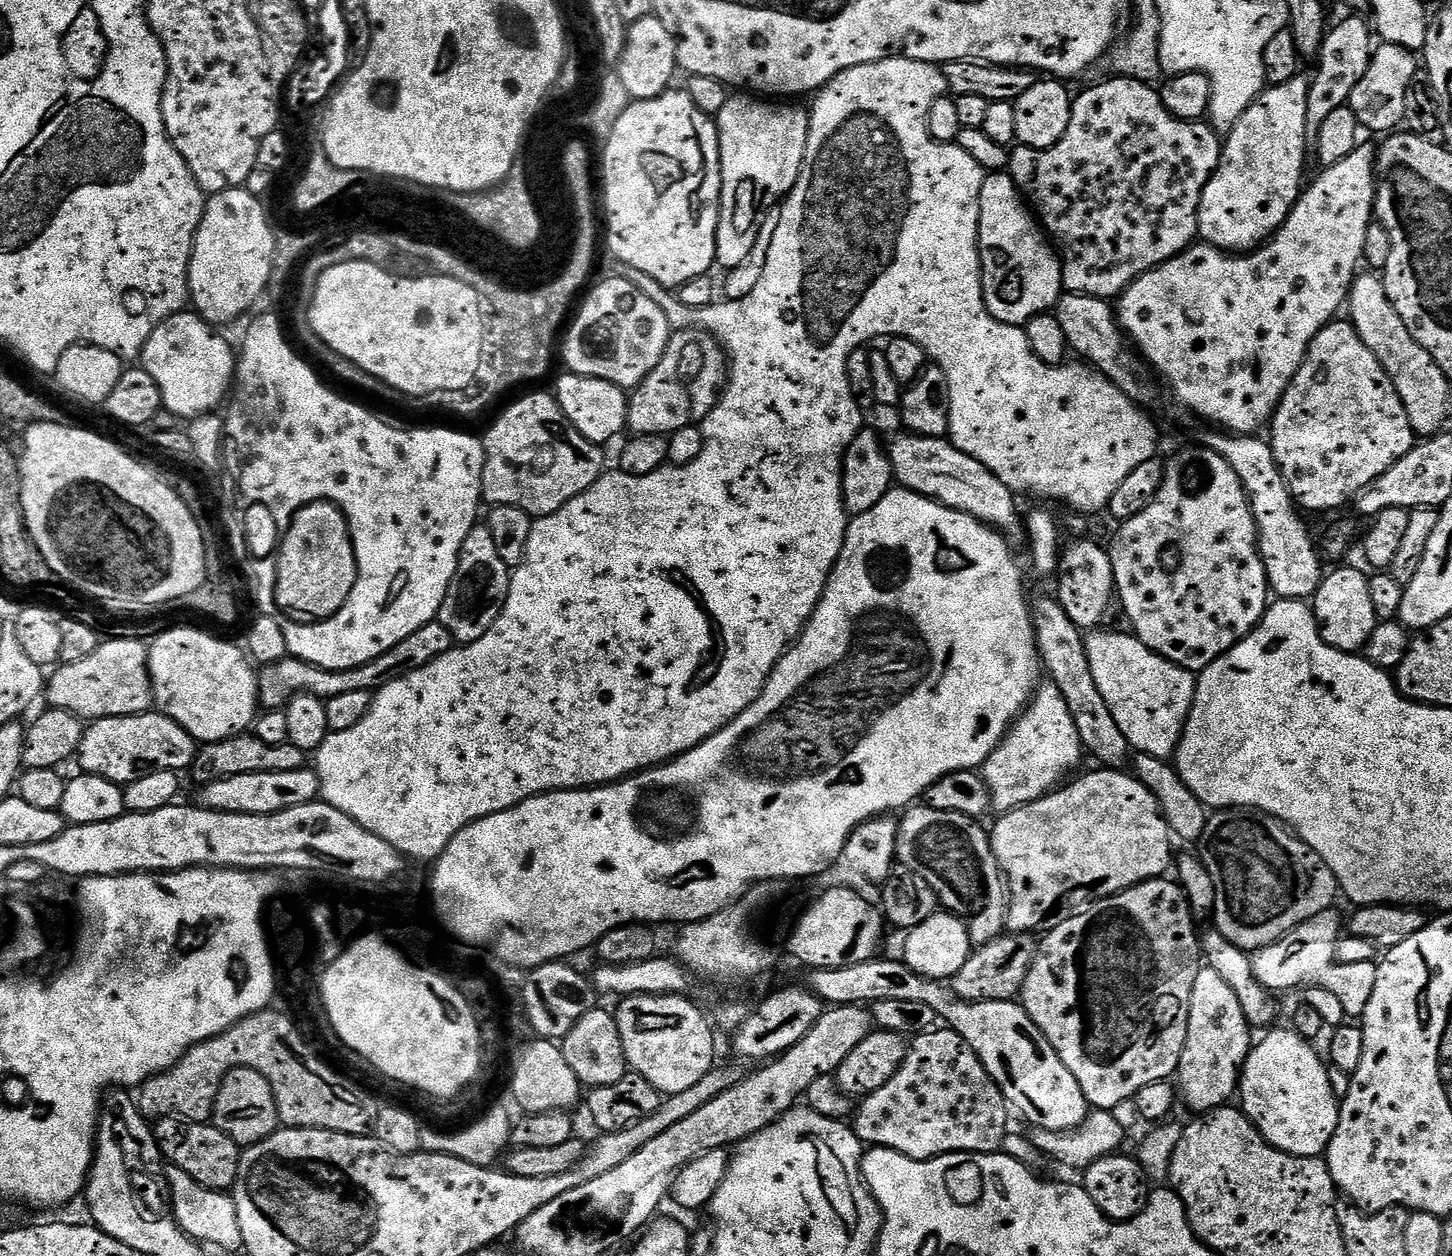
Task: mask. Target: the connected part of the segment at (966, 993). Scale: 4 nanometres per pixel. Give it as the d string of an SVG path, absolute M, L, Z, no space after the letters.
M1008 932L979 945L970 955L966 966L958 970L950 981L953 996L957 1000L971 1000L973 1004L983 1000L1010 1000L1021 995L1026 974L1036 957L1038 940L1031 932Z

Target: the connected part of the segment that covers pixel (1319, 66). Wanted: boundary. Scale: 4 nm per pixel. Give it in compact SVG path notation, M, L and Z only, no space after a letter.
M1359 14L1345 15L1345 20L1340 20L1331 25L1324 34L1324 40L1320 44L1320 54L1315 61L1316 73L1311 73L1306 98L1306 138L1309 145L1316 145L1318 132L1326 123L1326 118L1334 114L1334 110L1345 107L1350 98L1350 90L1358 86L1362 74L1372 61L1374 51L1374 32L1369 21Z

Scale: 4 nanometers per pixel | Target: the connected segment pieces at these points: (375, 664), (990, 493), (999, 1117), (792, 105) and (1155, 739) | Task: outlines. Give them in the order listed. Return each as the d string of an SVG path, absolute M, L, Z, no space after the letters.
M435 619L426 626L414 630L414 634L402 638L402 642L398 642L398 646L386 650L386 654L374 658L369 664L363 664L345 672L331 672L313 664L307 664L305 660L285 658L276 664L267 665L259 673L260 704L265 709L284 708L288 701L304 693L318 696L323 701L334 698L334 694L351 694L353 690L366 690L375 693L376 689L402 678L414 670L422 670L422 666L434 662L434 658L446 654L453 647L454 641L450 630L446 630L446 626L442 626L439 619Z
M903 435L894 437L892 444L890 440L887 445L892 474L899 487L965 512L1005 538L1020 536L1023 532L1025 535L1025 521L1024 524L1020 521L1020 512L1016 509L1017 497L982 462L970 458L970 454L962 454L947 438Z
M947 1026L921 1032L913 1040L907 1045L905 1058L890 1080L877 1092L859 1101L850 1127L860 1143L877 1148L893 1148L898 1154L906 1154L912 1160L932 1160L951 1152L1000 1151L1002 1140L1010 1131L1010 1105L994 1078L990 1078L986 1066L982 1066L978 1054L974 1054L968 1043Z
M752 94L729 95L726 106L714 117L716 133L720 136L720 221L716 231L716 264L727 270L742 266L758 242L766 214L777 207L798 182L804 165L808 141L807 107L799 108L796 102L769 102Z
M1093 631L1084 645L1094 682L1098 682L1118 730L1126 734L1129 749L1171 761L1192 709L1197 677L1147 648L1134 634L1104 631Z

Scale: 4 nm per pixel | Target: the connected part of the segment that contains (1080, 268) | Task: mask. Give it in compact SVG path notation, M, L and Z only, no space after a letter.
M1123 78L1124 80L1108 80L1105 84L1096 84L1093 88L1085 90L1081 96L1077 95L1072 102L1072 113L1070 114L1070 126L1066 126L1066 134L1062 134L1062 138L1054 146L1049 148L1025 148L1023 146L1016 146L1011 149L1010 159L1007 166L1007 173L1012 177L1012 181L1018 186L1020 195L1024 197L1025 201L1030 205L1033 213L1038 217L1045 233L1054 241L1055 247L1058 249L1060 262L1064 270L1064 292L1075 292L1077 296L1093 296L1099 300L1111 301L1113 298L1119 297L1123 292L1133 284L1142 274L1146 274L1150 270L1154 270L1159 264L1165 264L1166 261L1172 260L1174 257L1185 252L1192 247L1194 241L1197 239L1200 223L1198 222L1198 210L1200 209L1200 199L1204 193L1204 188L1210 182L1210 178L1215 174L1217 166L1220 165L1220 153L1222 151L1222 140L1211 123L1201 122L1199 120L1179 120L1170 114L1170 110L1166 110L1166 106L1162 106L1162 98L1159 91L1155 87L1151 88L1151 83L1145 82L1140 78Z

